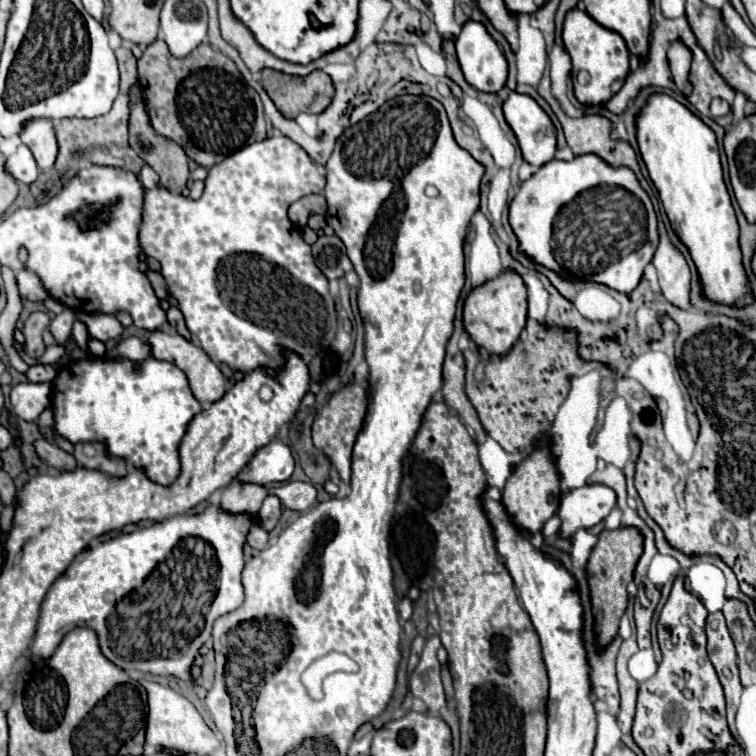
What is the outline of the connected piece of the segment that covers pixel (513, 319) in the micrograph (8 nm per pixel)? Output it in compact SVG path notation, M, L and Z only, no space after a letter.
M513 270L501 272L493 280L487 280L485 284L473 288L471 294L465 298L463 324L471 334L471 338L477 342L477 346L485 346L493 354L505 354L507 350L511 350L521 330L525 328L525 320L527 320L527 288L523 278Z

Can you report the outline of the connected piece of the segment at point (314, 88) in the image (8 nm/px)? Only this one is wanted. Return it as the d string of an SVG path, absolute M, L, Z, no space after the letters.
M265 68L261 84L267 90L267 94L271 96L271 100L275 102L275 106L287 118L295 118L299 112L315 112L315 114L323 112L329 106L329 100L333 98L333 92L335 92L331 78L323 70L313 70L307 76L291 76L291 74L283 74L283 72Z

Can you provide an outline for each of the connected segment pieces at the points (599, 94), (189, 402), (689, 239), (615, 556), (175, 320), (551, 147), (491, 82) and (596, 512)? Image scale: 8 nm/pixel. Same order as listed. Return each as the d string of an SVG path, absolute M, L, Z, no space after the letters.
M573 8L565 16L563 42L573 60L571 76L573 76L573 88L577 100L583 104L603 104L605 100L609 100L609 96L613 96L613 92L621 88L625 76L629 74L629 50L625 40L617 32L597 24L587 12Z
M83 358L65 364L53 382L55 428L63 438L67 438L71 444L85 440L105 440L109 444L109 456L127 458L129 466L145 468L147 476L159 484L173 484L177 478L177 444L181 442L181 436L185 436L189 420L197 412L201 412L201 404L195 400L185 372L181 372L171 362L161 362L155 358L141 362L139 370L135 370L135 366L127 360L113 362L105 358Z
M651 94L635 122L643 162L659 190L673 230L693 256L705 296L721 304L751 304L753 298L741 264L739 226L723 180L719 146L713 130L667 94Z
M621 526L615 530L603 530L599 542L593 548L587 562L587 580L591 588L591 602L595 614L595 632L599 642L609 644L619 630L619 620L627 608L627 584L633 580L633 570L643 554L643 534L633 526Z
M171 306L171 308L167 310L167 320L169 320L169 324L173 324L173 326L177 328L177 332L179 332L181 336L185 336L187 340L191 338L191 334L189 334L189 330L187 330L187 326L185 326L185 320L183 320L183 314L181 314L179 308Z
M511 92L503 104L507 122L511 124L523 158L533 166L553 160L557 150L557 130L547 112L527 94Z
M465 22L455 44L465 80L473 88L499 92L505 86L507 60L481 22Z
M587 484L585 488L575 488L573 492L563 494L557 512L563 520L559 530L561 536L569 538L579 528L591 528L599 524L603 518L607 518L615 504L617 494L603 484Z

